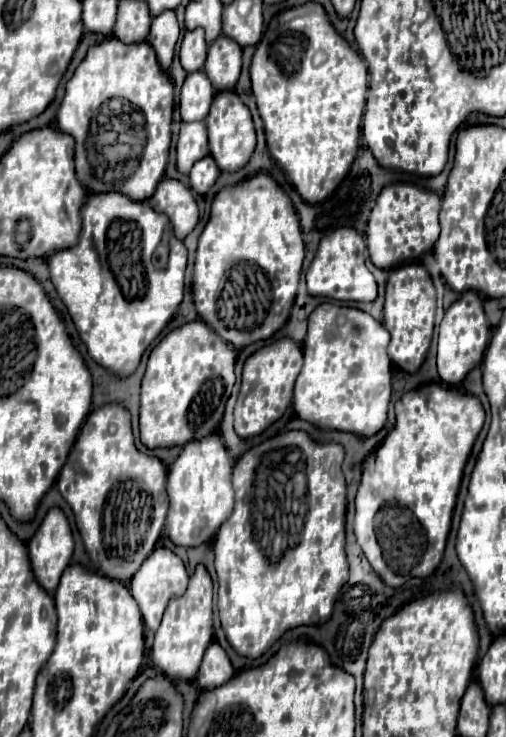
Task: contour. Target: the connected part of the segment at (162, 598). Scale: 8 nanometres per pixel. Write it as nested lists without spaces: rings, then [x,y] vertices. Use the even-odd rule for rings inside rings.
[[[156,547],[154,553],[142,563],[142,569],[138,569],[138,573],[130,581],[130,593],[136,599],[136,603],[138,603],[138,607],[142,611],[144,623],[146,623],[146,627],[150,631],[158,629],[170,599],[184,595],[186,587],[188,587],[188,573],[186,573],[186,567],[184,567],[182,559],[176,557],[166,547]]]

